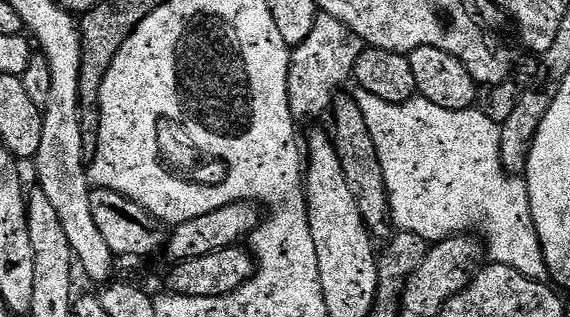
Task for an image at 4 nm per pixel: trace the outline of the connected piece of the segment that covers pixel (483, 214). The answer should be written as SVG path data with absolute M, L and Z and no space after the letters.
M362 89L356 90L354 96L357 105L361 105L361 113L365 113L365 125L369 125L373 145L377 145L377 157L381 157L387 192L391 194L391 222L399 231L438 241L448 239L450 235L475 233L478 227L483 227L481 239L485 244L486 258L491 263L509 265L509 269L517 269L517 273L530 279L551 279L551 271L537 237L537 225L533 225L527 180L509 175L503 168L500 124L489 121L489 117L478 109L441 109L441 105L433 105L433 101L422 97L404 103L390 103Z

